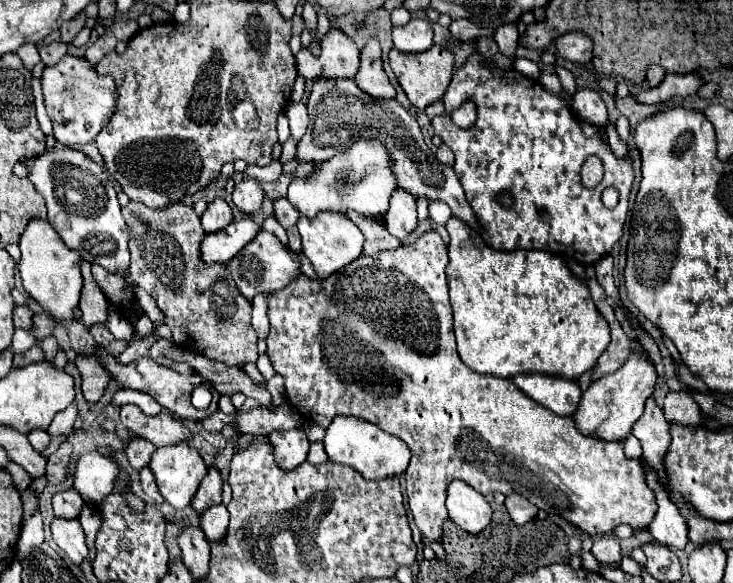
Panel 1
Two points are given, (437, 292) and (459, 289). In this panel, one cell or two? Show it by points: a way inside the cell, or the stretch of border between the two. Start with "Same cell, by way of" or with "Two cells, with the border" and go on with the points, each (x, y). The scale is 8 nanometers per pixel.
Two cells, with the border (447, 247), (449, 252), (449, 264), (446, 268), (446, 274), (448, 275), (448, 282), (450, 287), (449, 299), (453, 310), (453, 329), (457, 345)

